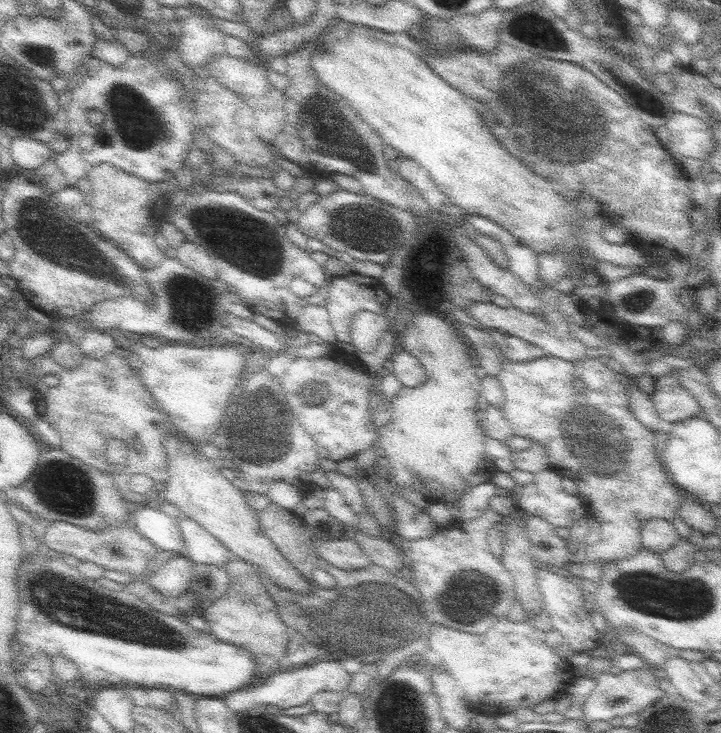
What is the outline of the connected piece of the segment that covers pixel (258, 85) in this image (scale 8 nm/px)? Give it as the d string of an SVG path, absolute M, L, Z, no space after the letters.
M227 54L213 58L207 64L207 72L209 78L215 78L227 90L239 92L241 96L261 98L267 94L267 88L271 86L267 76L269 68L257 62L243 62L239 58L231 58Z

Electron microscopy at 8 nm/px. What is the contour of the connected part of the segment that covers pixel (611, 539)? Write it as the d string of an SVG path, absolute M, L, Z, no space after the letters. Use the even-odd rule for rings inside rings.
M543 356L533 362L505 362L503 370L497 374L497 380L501 382L505 398L501 410L515 438L521 436L541 444L549 458L549 470L553 470L559 478L569 478L573 484L577 484L577 498L581 500L585 512L589 512L599 522L599 540L591 548L581 548L575 568L591 560L601 560L603 564L623 562L623 558L631 558L641 550L639 530L643 522L671 522L675 516L679 516L677 512L681 496L673 488L673 478L667 474L661 458L655 452L655 432L635 418L629 406L627 386L617 380L615 372L605 360L587 358L579 362L567 362L559 356ZM575 378L581 378L587 390L577 392L573 388Z

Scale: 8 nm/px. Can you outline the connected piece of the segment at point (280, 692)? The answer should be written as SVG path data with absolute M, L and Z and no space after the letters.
M317 660L313 666L303 666L299 670L285 670L285 672L277 672L275 676L271 676L269 680L261 682L261 686L255 688L247 688L247 690L235 690L225 698L225 704L229 706L231 714L237 712L247 712L253 708L265 708L265 706L273 706L279 710L287 710L291 706L301 706L301 704L309 704L309 700L317 694L317 692L347 692L349 682L353 676L349 676L343 668L341 662L325 662L325 660Z

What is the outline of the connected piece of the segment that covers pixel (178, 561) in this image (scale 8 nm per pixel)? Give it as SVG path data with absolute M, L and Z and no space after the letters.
M183 554L179 558L171 558L167 564L155 572L155 576L149 580L149 586L161 594L165 600L175 600L179 594L185 594L189 590L191 576L195 572L195 564Z

